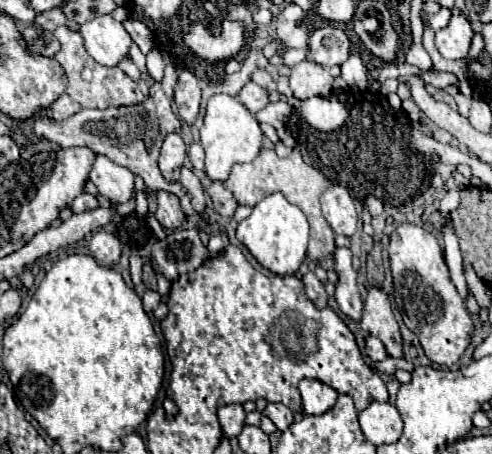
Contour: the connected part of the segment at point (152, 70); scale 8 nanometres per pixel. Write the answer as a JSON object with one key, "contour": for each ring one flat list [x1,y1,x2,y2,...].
{"contour":[[156,48,147,55,147,71,155,81,161,81,165,67,172,62,172,58,167,52]]}

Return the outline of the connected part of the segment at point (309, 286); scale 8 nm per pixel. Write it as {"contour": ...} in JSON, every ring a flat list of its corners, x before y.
{"contour":[[307,271,307,273,303,275,303,285,305,285,307,297,309,297,317,307,325,307,325,305,327,305,329,295,327,295,327,291,325,291,323,283,317,279,317,275,315,275,315,273]]}

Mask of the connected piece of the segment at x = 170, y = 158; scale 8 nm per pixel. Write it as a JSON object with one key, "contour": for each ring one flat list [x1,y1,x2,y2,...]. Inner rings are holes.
{"contour":[[169,133,165,137,161,155,159,155,159,169,165,179,169,179,169,181,179,179,179,171,185,161,185,151,187,151,187,145,183,143,179,133]]}

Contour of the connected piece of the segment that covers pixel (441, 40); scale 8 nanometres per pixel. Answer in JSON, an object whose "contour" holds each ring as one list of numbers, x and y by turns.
{"contour":[[457,15,451,17,451,23,445,29,437,31,435,47,443,55,443,59,451,59,451,61,465,59,471,45,471,37,473,37,473,29,469,21]]}

